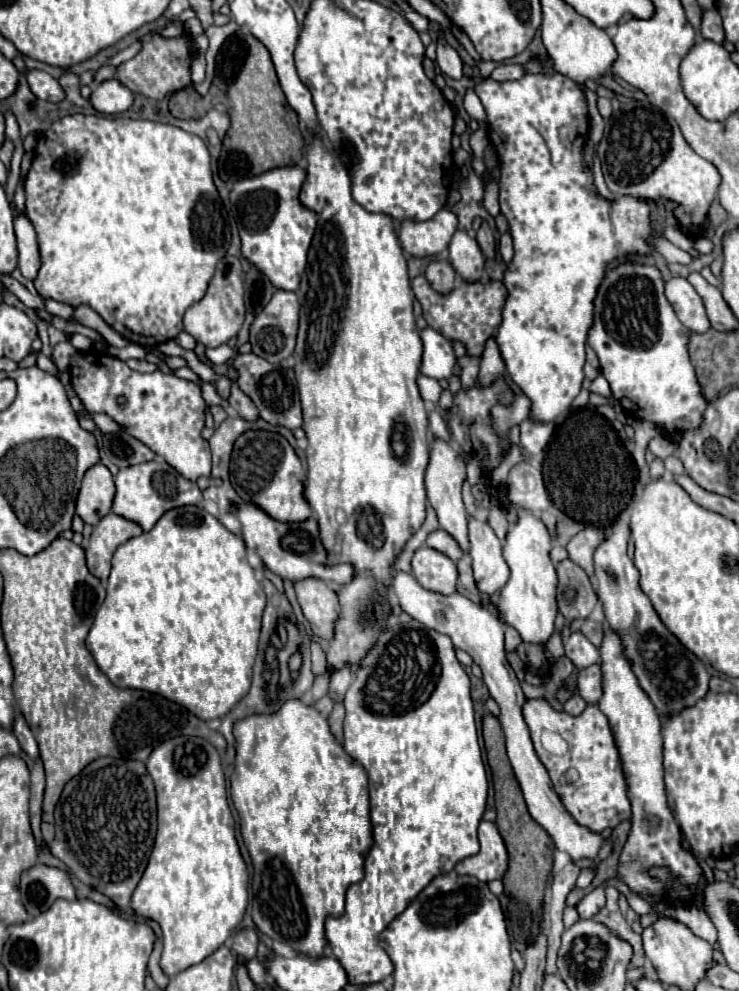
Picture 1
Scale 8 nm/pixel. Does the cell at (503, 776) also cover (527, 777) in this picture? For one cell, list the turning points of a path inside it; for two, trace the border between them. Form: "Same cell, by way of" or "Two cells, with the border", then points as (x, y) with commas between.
Two cells, with the border (499, 719), (505, 736), (507, 755), (528, 810), (532, 818), (540, 826), (543, 826), (552, 837), (556, 852)

